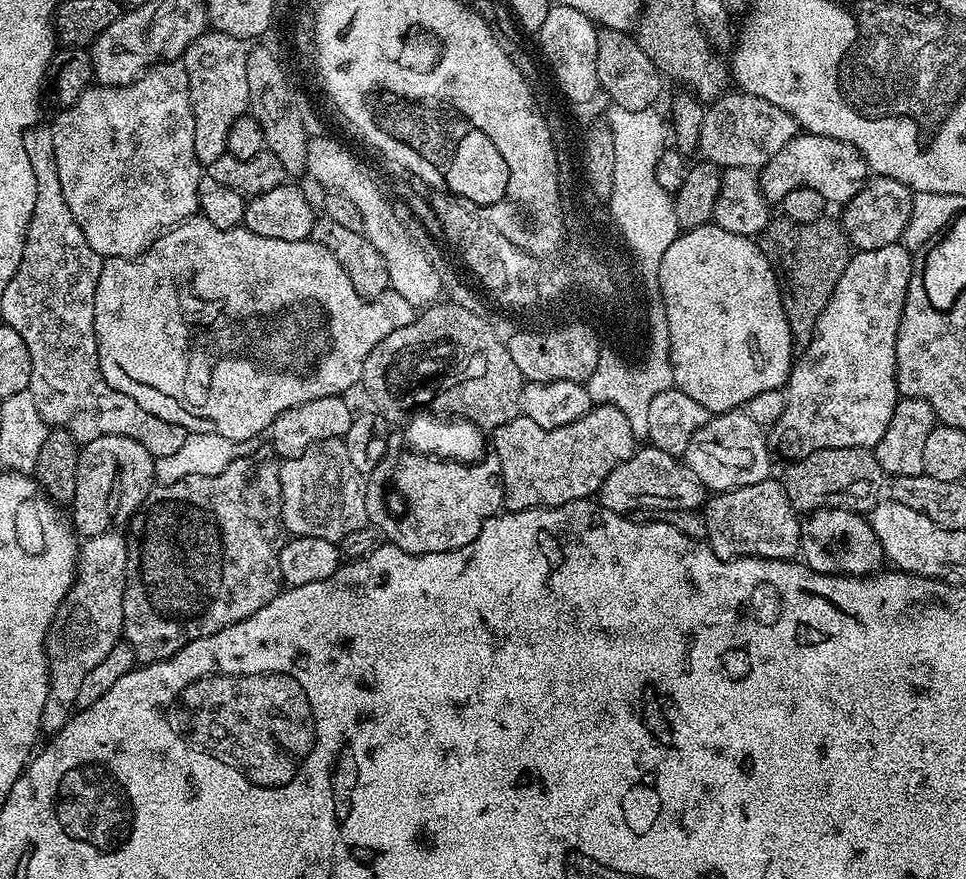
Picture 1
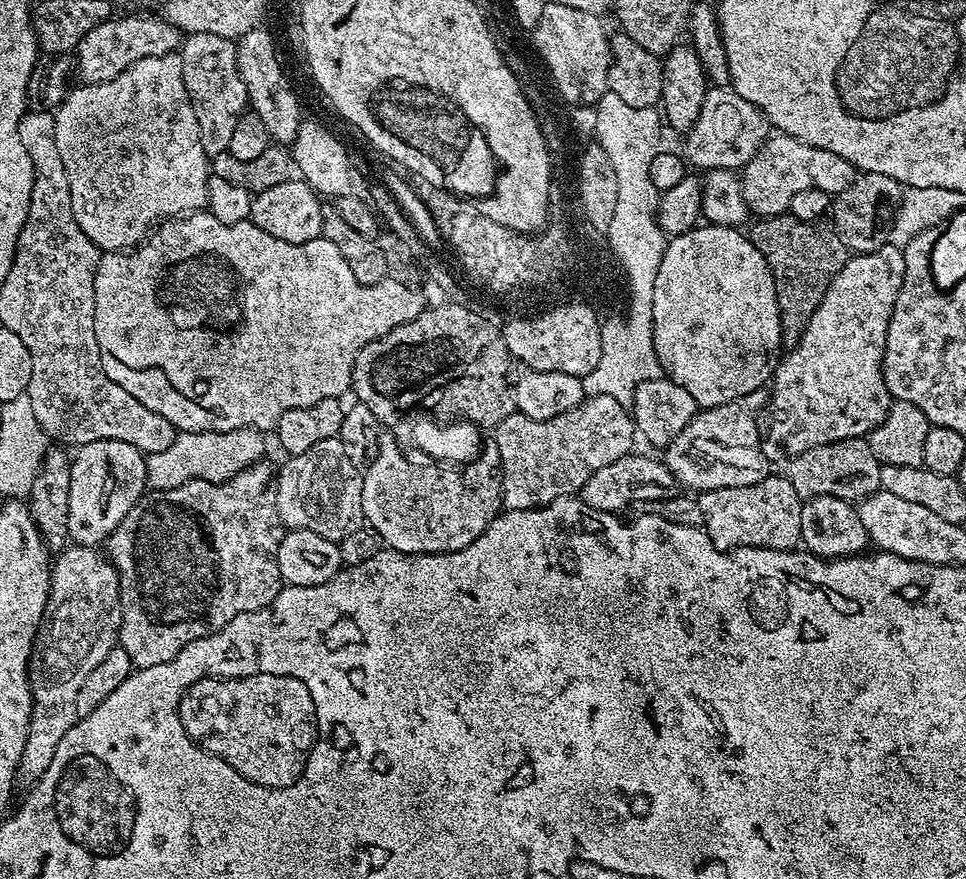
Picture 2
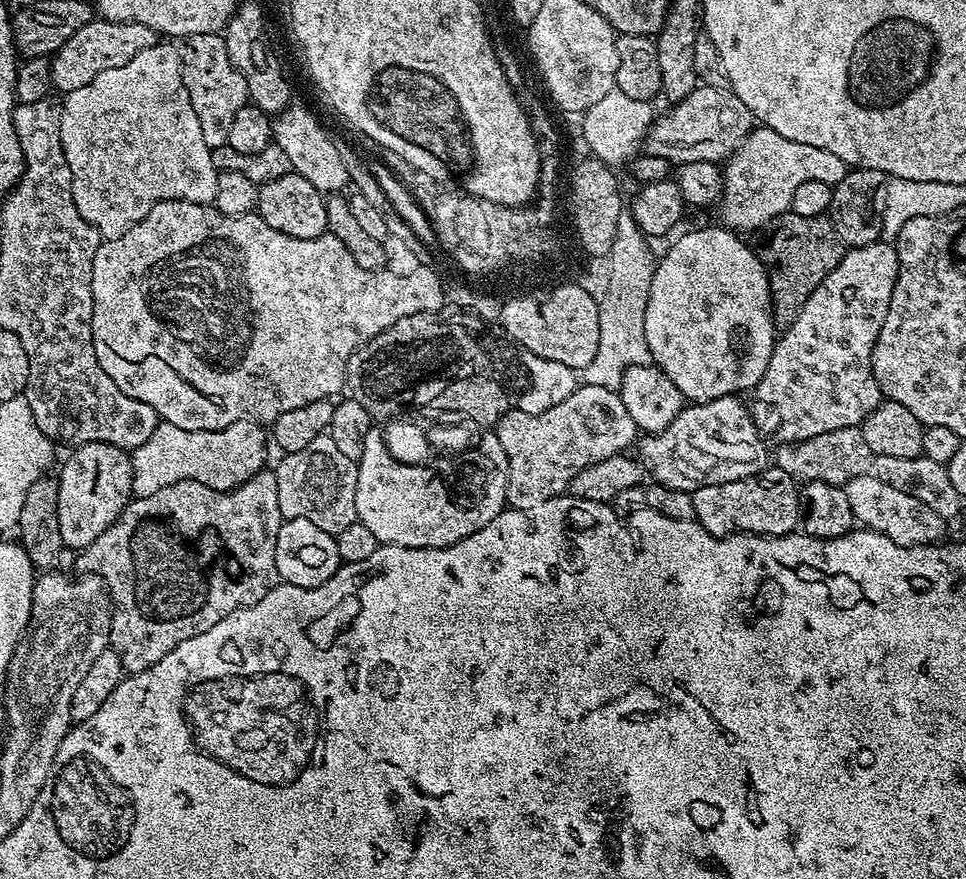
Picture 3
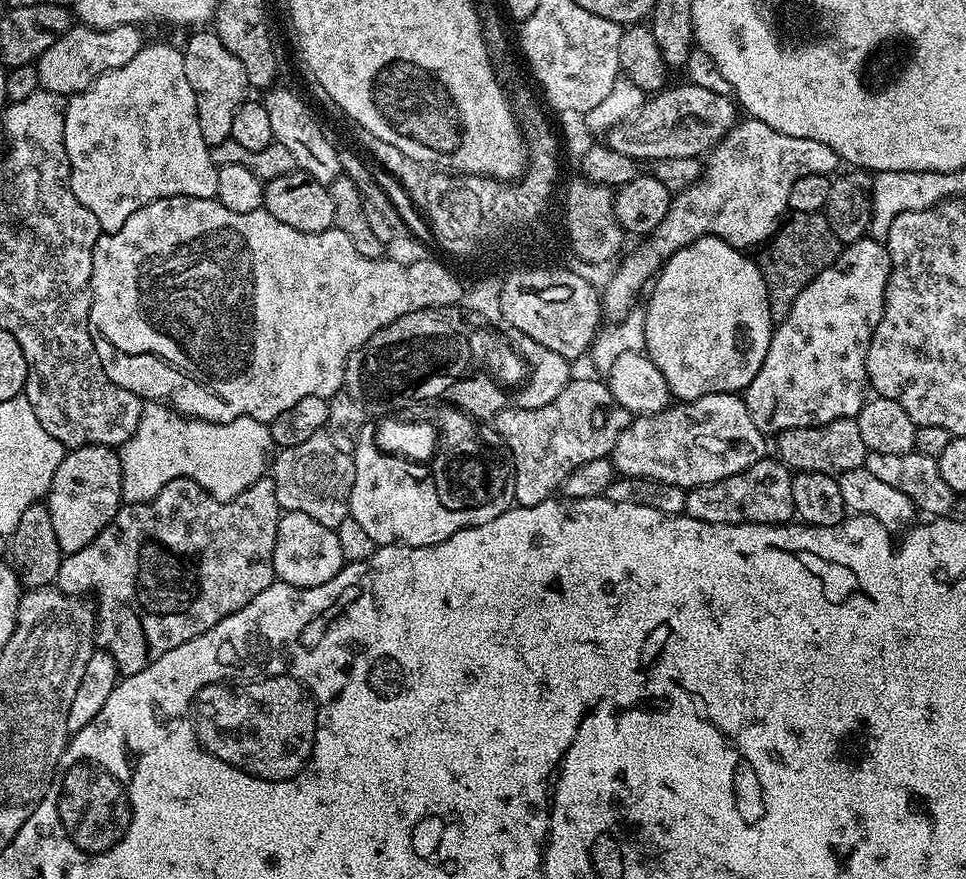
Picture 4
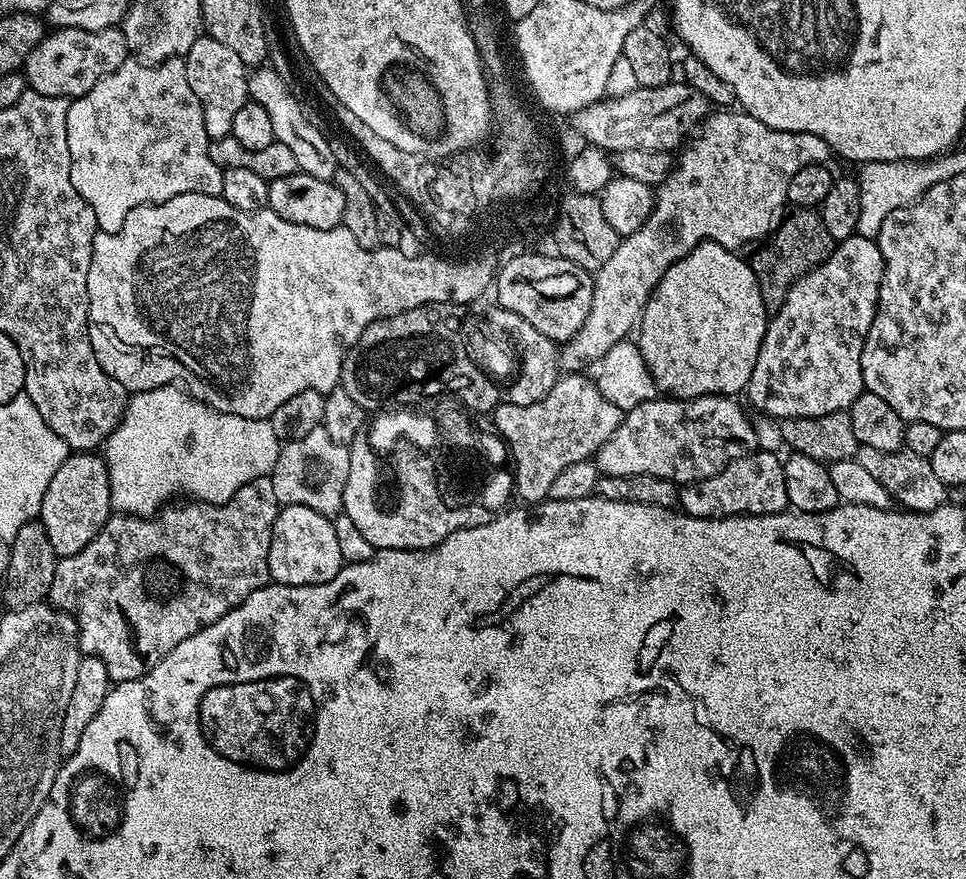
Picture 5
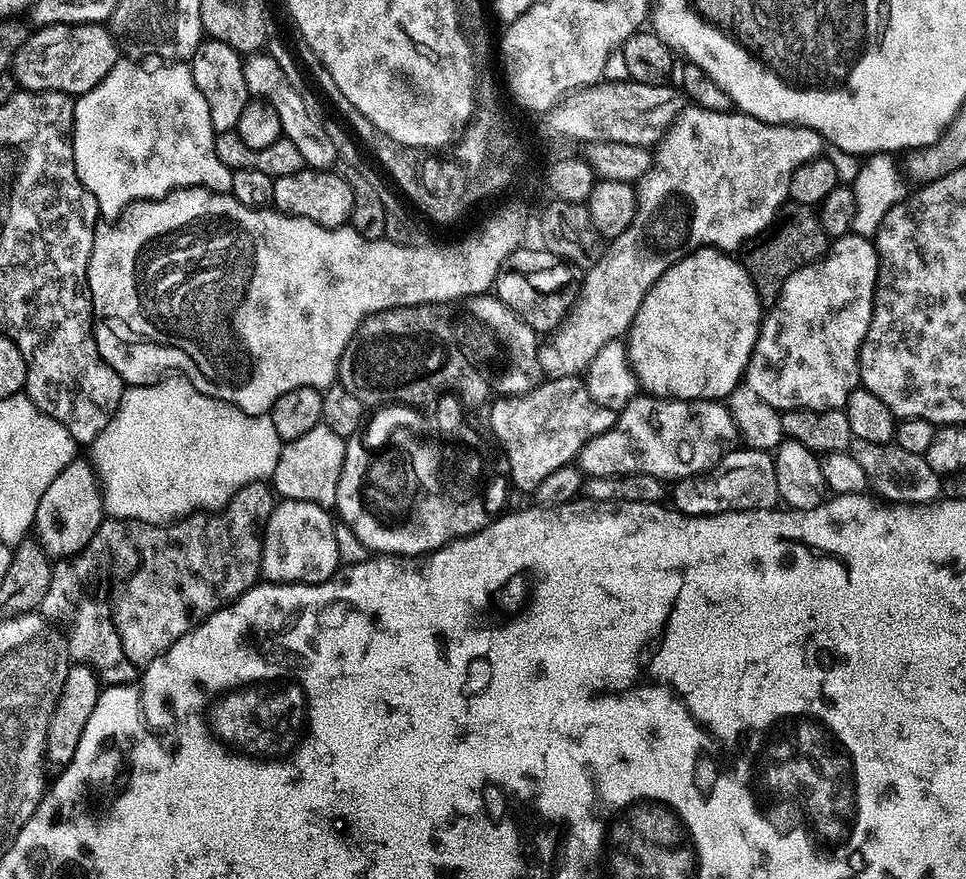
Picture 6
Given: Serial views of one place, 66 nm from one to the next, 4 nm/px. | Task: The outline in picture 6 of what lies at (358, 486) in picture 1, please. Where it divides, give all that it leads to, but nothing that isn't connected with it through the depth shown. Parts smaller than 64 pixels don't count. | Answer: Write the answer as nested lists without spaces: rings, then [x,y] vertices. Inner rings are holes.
[[[323,422],[314,426],[314,430],[302,434],[302,438],[287,441],[281,447],[278,466],[274,466],[274,474],[270,477],[275,495],[286,500],[314,502],[331,509],[335,505],[338,482],[342,478],[345,443],[345,437],[334,434],[334,430]]]

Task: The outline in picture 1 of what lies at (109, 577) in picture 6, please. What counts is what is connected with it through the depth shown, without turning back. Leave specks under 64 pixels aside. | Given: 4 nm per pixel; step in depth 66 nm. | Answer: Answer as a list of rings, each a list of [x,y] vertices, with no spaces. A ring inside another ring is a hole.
[[[264,446],[253,451],[246,456],[239,456],[234,462],[230,462],[230,466],[226,466],[226,470],[222,470],[222,474],[217,476],[191,476],[190,478],[182,478],[173,484],[160,484],[153,487],[152,492],[146,499],[144,505],[140,508],[139,512],[127,521],[126,535],[128,537],[128,573],[126,574],[126,590],[124,591],[124,635],[123,639],[134,650],[137,661],[141,665],[153,664],[159,660],[168,660],[174,654],[178,654],[178,650],[182,650],[190,642],[194,642],[197,638],[206,638],[213,636],[215,632],[220,632],[223,628],[228,627],[230,624],[237,624],[240,620],[250,618],[250,614],[254,614],[258,610],[262,610],[262,606],[266,606],[271,602],[274,597],[282,591],[282,577],[280,574],[280,550],[286,543],[286,533],[284,531],[284,519],[280,517],[282,514],[282,486],[280,485],[280,465],[281,461],[274,455],[271,447]]]

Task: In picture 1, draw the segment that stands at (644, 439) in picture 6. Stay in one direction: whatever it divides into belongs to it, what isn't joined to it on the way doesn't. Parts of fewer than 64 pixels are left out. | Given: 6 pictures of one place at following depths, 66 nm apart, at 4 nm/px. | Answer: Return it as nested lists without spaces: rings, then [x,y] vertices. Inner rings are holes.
[[[733,410],[730,412],[717,412],[709,415],[708,421],[693,434],[690,442],[684,447],[682,463],[685,468],[696,475],[697,480],[705,489],[713,493],[729,492],[731,488],[738,486],[750,486],[754,482],[762,482],[769,479],[772,468],[773,453],[768,447],[768,437],[765,429],[760,429],[760,424],[751,416],[748,410]]]

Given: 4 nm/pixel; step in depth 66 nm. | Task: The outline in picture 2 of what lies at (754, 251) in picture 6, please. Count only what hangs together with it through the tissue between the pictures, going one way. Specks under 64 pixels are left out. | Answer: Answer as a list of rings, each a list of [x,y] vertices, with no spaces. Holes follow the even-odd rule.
[[[787,214],[766,216],[755,222],[757,224],[750,231],[750,239],[758,254],[766,258],[766,266],[770,266],[770,274],[774,278],[780,311],[781,345],[788,340],[797,344],[830,282],[850,258],[849,250],[828,222],[799,220]]]

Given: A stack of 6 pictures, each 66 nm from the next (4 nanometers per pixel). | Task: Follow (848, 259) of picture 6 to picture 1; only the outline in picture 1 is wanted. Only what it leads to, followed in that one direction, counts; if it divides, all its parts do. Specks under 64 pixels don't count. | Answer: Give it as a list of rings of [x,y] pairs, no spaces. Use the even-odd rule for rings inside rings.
[[[900,242],[878,250],[857,251],[849,259],[842,278],[838,278],[832,296],[814,326],[808,345],[793,359],[788,383],[782,389],[784,409],[772,432],[770,428],[767,433],[768,447],[779,459],[781,456],[784,462],[791,462],[823,448],[872,450],[882,434],[886,434],[886,426],[890,426],[890,417],[898,399],[896,335],[908,279],[912,277],[912,261],[909,249]]]

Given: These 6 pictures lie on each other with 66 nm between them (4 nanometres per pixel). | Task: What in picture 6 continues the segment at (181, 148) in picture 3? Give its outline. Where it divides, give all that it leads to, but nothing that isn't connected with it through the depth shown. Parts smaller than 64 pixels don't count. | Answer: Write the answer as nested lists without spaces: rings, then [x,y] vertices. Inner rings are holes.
[[[117,59],[116,65],[110,70],[110,74],[106,74],[106,78],[102,78],[102,82],[98,82],[98,86],[94,86],[94,90],[75,97],[72,105],[74,110],[74,118],[72,119],[74,170],[82,182],[82,186],[86,186],[86,190],[90,190],[90,194],[94,194],[94,202],[98,202],[101,217],[115,218],[120,215],[123,208],[130,206],[135,200],[156,200],[160,196],[165,196],[168,192],[173,192],[175,188],[208,188],[212,192],[225,194],[232,191],[233,169],[227,168],[222,162],[222,158],[218,158],[216,153],[216,137],[218,134],[212,129],[210,106],[206,106],[206,98],[202,98],[202,90],[198,90],[198,86],[194,86],[194,74],[191,67],[184,62],[164,62],[159,66],[161,68],[148,69],[143,68],[140,64],[135,64],[132,60]],[[124,164],[132,164],[132,184],[130,181],[124,180]]]

